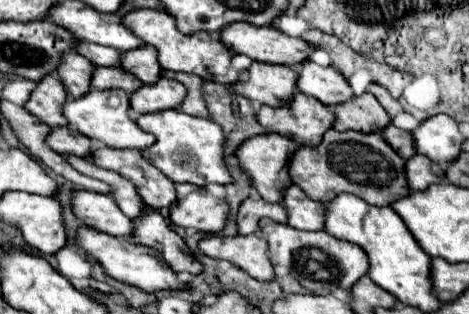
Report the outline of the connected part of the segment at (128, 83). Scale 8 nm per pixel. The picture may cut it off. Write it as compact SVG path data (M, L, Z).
M96 66L94 68L94 76L92 76L92 86L102 90L102 88L122 88L128 94L134 92L134 88L140 88L142 82L132 76L130 72L126 72L124 68L102 68Z

